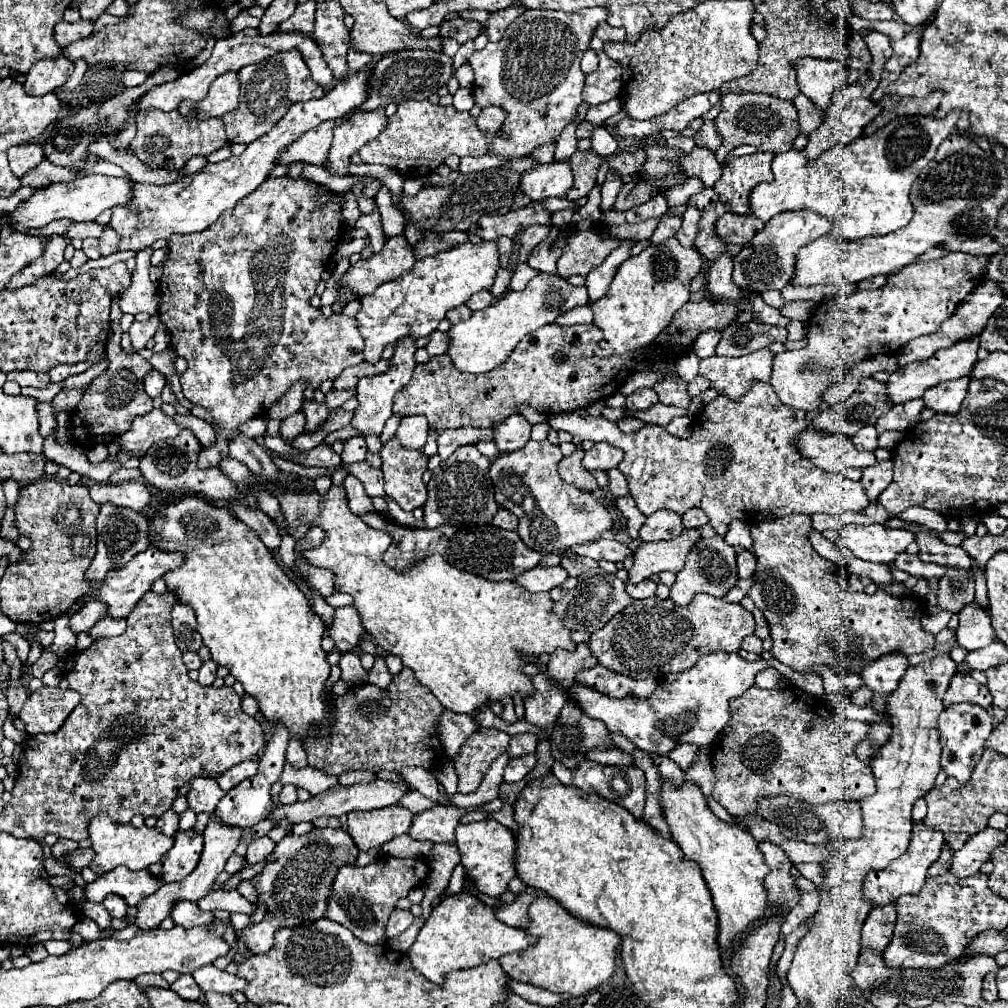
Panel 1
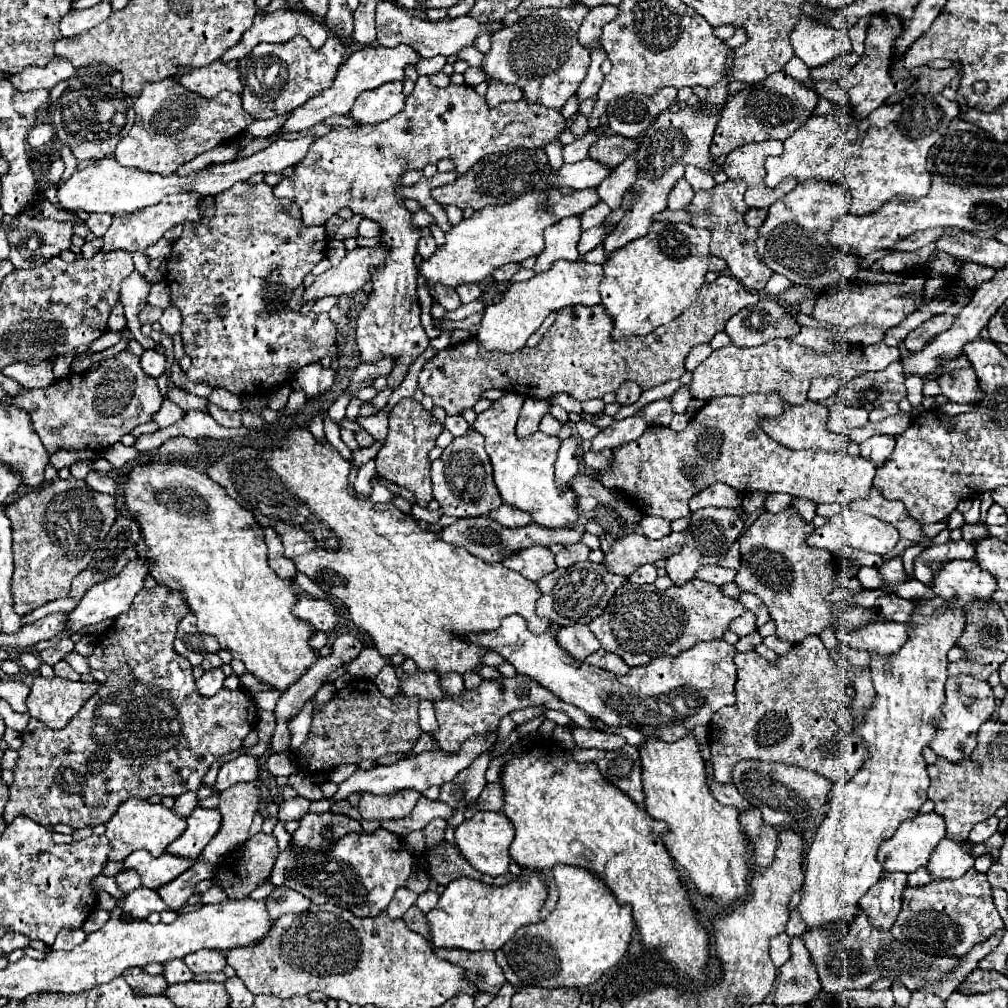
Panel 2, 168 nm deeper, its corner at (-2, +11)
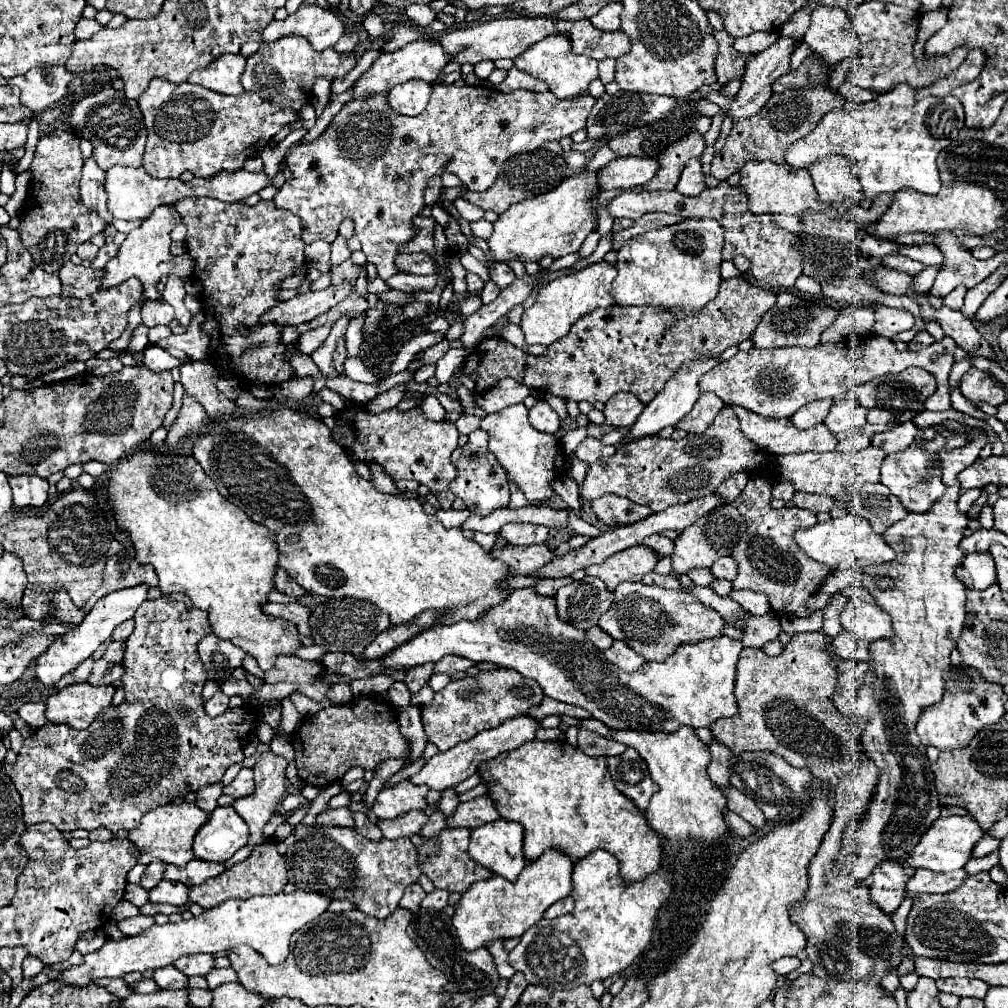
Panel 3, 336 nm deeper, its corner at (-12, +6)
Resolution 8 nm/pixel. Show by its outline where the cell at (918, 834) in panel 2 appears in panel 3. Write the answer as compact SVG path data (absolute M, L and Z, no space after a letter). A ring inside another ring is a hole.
M949 816L949 818L937 818L935 824L921 836L919 844L913 848L913 852L903 862L911 868L927 868L933 872L953 872L957 868L963 868L973 858L973 846L983 836L983 830L973 820L973 816Z

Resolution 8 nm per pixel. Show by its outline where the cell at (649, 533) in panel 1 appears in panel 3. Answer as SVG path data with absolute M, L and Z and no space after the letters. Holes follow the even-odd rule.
M653 534L647 540L643 540L643 544L653 548L659 556L669 556L673 552L673 540L663 536L663 534Z

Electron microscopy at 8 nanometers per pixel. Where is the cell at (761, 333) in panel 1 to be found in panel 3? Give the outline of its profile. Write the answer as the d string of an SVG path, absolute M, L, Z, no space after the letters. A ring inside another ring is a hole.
M781 290L777 294L775 306L769 312L765 312L765 316L757 324L751 340L757 348L781 348L781 346L807 346L809 348L809 346L817 346L821 332L837 318L837 314L839 314L839 310L833 310L823 300L819 306L819 304L811 304L795 294Z

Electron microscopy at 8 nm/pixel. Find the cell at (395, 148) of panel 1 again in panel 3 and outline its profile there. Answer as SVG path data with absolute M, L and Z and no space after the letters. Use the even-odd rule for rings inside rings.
M433 84L433 92L431 92L431 100L429 100L429 106L419 114L419 116L401 116L397 112L393 112L389 106L387 106L387 100L385 100L387 92L381 92L377 96L369 96L369 100L351 100L347 102L341 112L331 120L331 124L327 126L327 130L317 138L313 140L311 144L295 144L291 146L291 150L287 152L287 166L293 174L293 178L289 182L283 184L283 188L279 190L279 194L273 198L275 206L277 208L283 208L283 210L289 210L293 212L295 216L301 218L301 226L303 226L303 232L301 232L301 238L311 244L315 240L325 240L325 242L333 242L337 238L337 220L343 220L343 218L351 218L355 222L355 234L357 238L361 240L361 250L365 252L367 256L367 262L375 264L377 266L377 272L379 272L379 278L381 280L387 280L395 274L401 274L401 270L395 266L395 258L401 254L401 246L405 246L417 232L417 226L413 224L413 218L415 216L421 216L423 214L423 208L425 208L425 202L423 202L423 192L427 188L427 182L429 178L433 178L435 174L443 174L443 172L455 172L459 176L459 180L463 180L463 186L469 188L469 190L487 190L495 178L497 178L497 172L499 172L499 166L513 154L521 154L521 152L533 152L537 148L541 148L545 142L549 140L561 140L561 138L567 138L571 136L573 132L581 130L587 122L587 116L595 104L595 98L585 94L585 96L579 96L579 98L573 98L573 100L559 100L555 98L551 92L543 92L543 94L533 94L533 92L525 92L525 90L515 90L511 94L503 94L495 88L487 88L487 86L451 86L451 84Z

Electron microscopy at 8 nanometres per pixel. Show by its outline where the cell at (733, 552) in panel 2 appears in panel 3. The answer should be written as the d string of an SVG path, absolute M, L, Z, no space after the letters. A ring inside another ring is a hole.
M723 556L719 558L713 566L711 566L711 572L717 576L717 578L725 578L725 580L735 580L737 578L737 562L731 558L731 556Z

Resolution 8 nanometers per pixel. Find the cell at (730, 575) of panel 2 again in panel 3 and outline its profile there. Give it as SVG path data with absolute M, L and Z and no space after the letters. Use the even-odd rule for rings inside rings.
M695 568L695 570L691 570L689 574L687 574L697 586L711 586L717 578L709 572L709 568Z

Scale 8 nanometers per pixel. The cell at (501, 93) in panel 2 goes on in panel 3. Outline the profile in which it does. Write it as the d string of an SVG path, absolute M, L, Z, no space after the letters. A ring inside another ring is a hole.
M511 68L511 70L507 70L505 80L503 80L501 84L497 84L497 90L499 90L499 92L507 92L507 94L513 92L513 90L545 92L547 86L545 86L545 82L541 82L541 80L537 80L537 78L533 78L533 76L521 72L521 70L517 70L517 68Z

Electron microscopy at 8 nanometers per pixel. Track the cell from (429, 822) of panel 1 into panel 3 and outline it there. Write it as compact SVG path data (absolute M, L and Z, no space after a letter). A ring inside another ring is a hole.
M413 810L413 812L407 812L395 820L381 820L377 822L377 826L381 828L383 836L387 836L389 840L395 840L395 838L401 838L401 836L415 836L421 832L421 828L429 822L429 816L425 812L419 812L419 810Z

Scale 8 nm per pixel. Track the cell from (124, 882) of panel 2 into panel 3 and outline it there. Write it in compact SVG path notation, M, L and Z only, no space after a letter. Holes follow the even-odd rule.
M153 862L153 864L149 864L147 866L147 870L145 870L145 874L141 876L141 886L145 888L145 890L151 890L161 878L163 878L163 870L165 870L165 864L163 862Z

